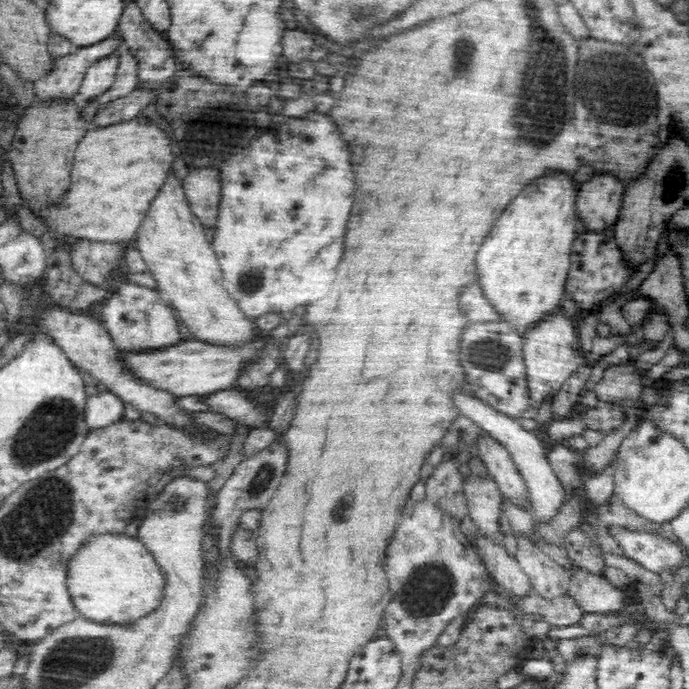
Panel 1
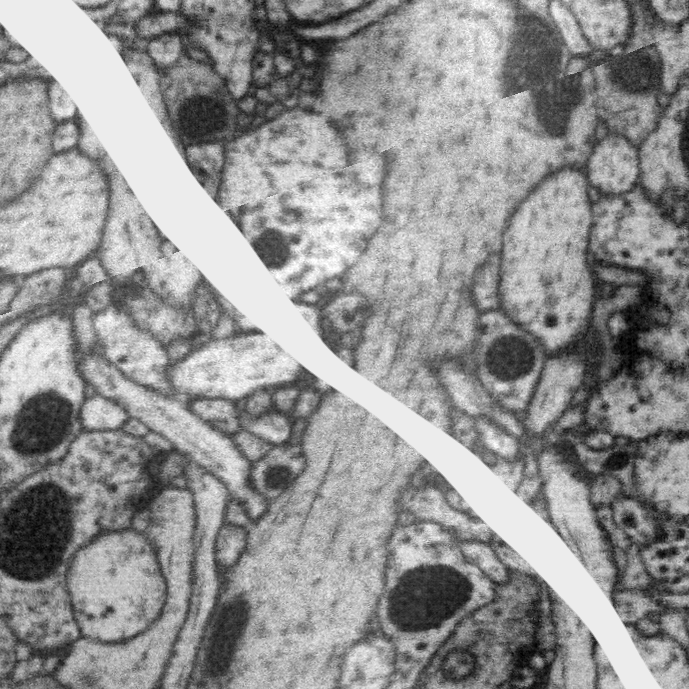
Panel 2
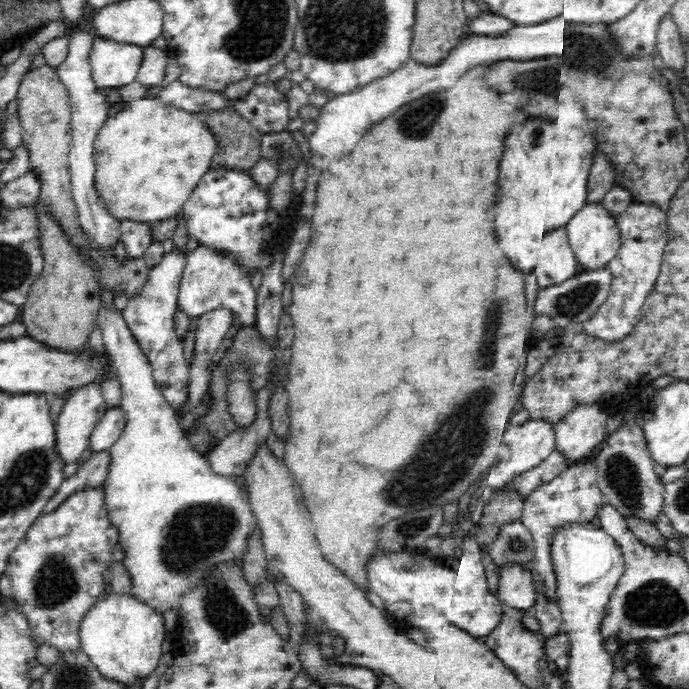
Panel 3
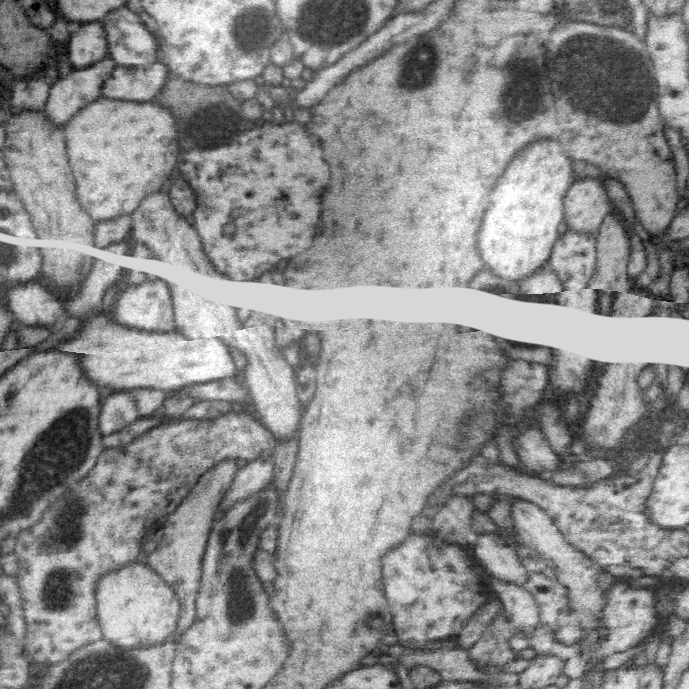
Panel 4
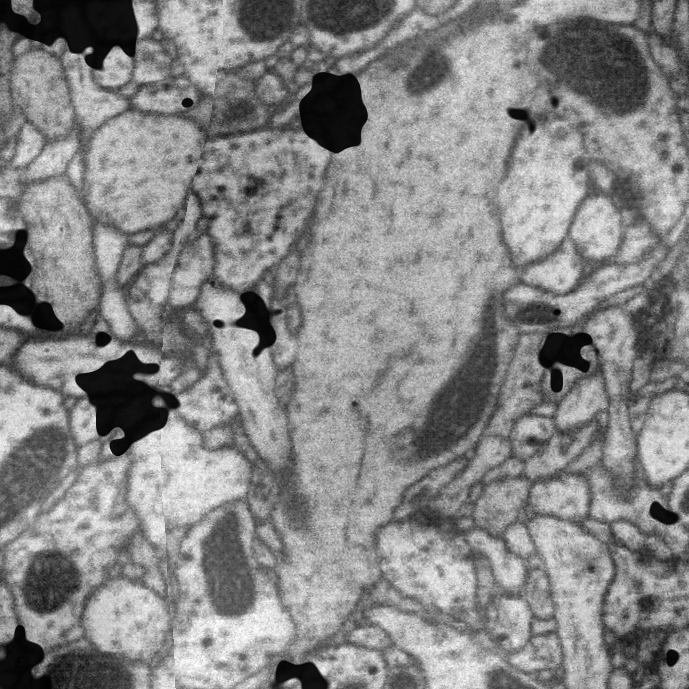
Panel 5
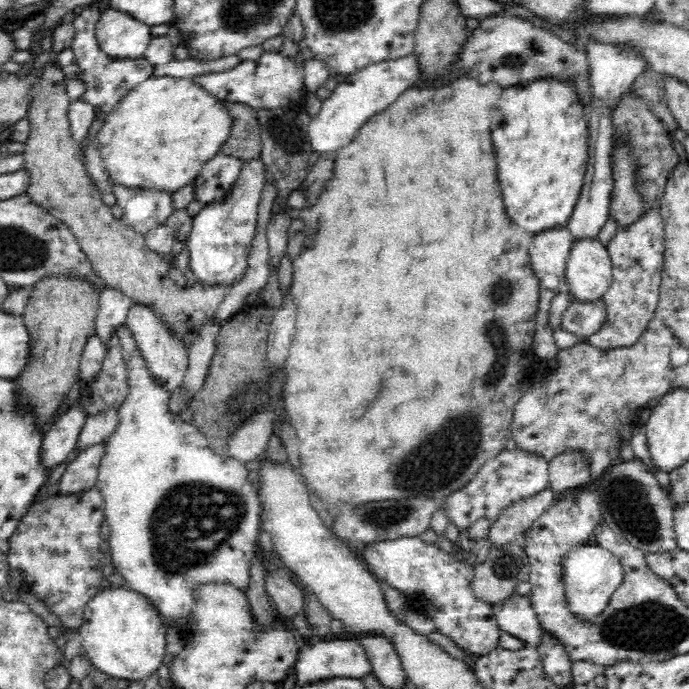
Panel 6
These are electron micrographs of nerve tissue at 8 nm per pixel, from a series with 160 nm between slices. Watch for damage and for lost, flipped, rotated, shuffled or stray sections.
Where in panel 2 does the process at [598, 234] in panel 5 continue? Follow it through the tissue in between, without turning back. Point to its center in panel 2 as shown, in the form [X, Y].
[614, 167]

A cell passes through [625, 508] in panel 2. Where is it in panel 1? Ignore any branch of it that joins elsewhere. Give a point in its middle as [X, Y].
[658, 554]

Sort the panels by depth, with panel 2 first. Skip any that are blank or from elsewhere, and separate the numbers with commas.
2, 1, 4, 5, 3, 6

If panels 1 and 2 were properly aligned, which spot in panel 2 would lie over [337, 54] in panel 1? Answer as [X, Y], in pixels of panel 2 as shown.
[318, 54]

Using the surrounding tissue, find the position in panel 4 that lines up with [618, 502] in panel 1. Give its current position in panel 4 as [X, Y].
[633, 522]

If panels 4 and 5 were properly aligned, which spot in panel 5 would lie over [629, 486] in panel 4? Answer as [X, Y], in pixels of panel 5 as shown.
[609, 447]

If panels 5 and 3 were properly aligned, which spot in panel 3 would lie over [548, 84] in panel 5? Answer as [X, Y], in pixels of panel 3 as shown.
[544, 115]

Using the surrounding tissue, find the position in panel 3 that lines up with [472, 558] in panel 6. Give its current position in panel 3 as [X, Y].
[475, 541]

